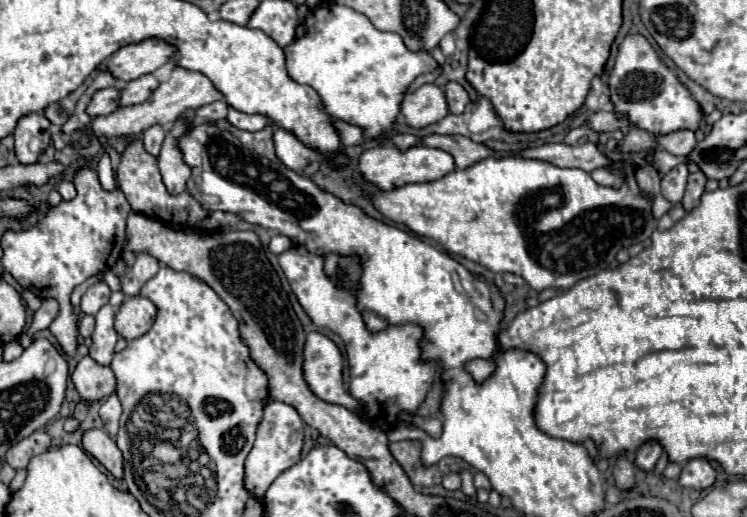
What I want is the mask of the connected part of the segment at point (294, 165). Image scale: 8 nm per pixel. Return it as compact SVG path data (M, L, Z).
M275 128L273 132L273 144L277 158L291 170L301 172L307 164L319 160L319 154L311 148L305 148L291 132L285 132L281 128Z

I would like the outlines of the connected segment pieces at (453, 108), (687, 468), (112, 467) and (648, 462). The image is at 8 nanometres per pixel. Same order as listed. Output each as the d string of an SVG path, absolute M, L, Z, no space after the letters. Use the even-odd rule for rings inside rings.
M449 82L445 88L445 96L447 96L447 104L449 104L449 112L451 114L463 114L465 106L469 104L469 94L467 90L457 84L457 82Z
M705 458L689 460L683 466L683 472L679 476L679 484L685 488L691 488L691 490L705 490L705 488L713 486L715 480L717 480L717 472Z
M105 430L83 432L83 450L95 456L115 478L123 478L123 458L115 440Z
M649 440L645 444L641 444L637 448L637 458L635 458L635 464L643 470L653 470L655 468L655 462L659 460L659 456L663 454L663 446L657 442L657 440Z

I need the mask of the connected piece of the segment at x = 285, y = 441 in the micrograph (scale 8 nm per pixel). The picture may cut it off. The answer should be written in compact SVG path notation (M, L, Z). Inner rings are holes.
M267 402L265 406L265 416L263 422L259 424L257 430L257 440L255 446L251 450L251 454L247 456L245 462L245 482L247 482L247 490L257 496L263 498L265 488L269 488L269 484L285 470L291 468L299 456L301 456L301 448L303 448L303 420L297 414L297 410L285 402Z

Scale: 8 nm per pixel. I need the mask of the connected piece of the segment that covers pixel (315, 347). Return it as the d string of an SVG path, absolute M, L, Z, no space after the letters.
M309 332L305 342L305 380L315 396L359 414L359 402L343 388L343 358L321 332Z

